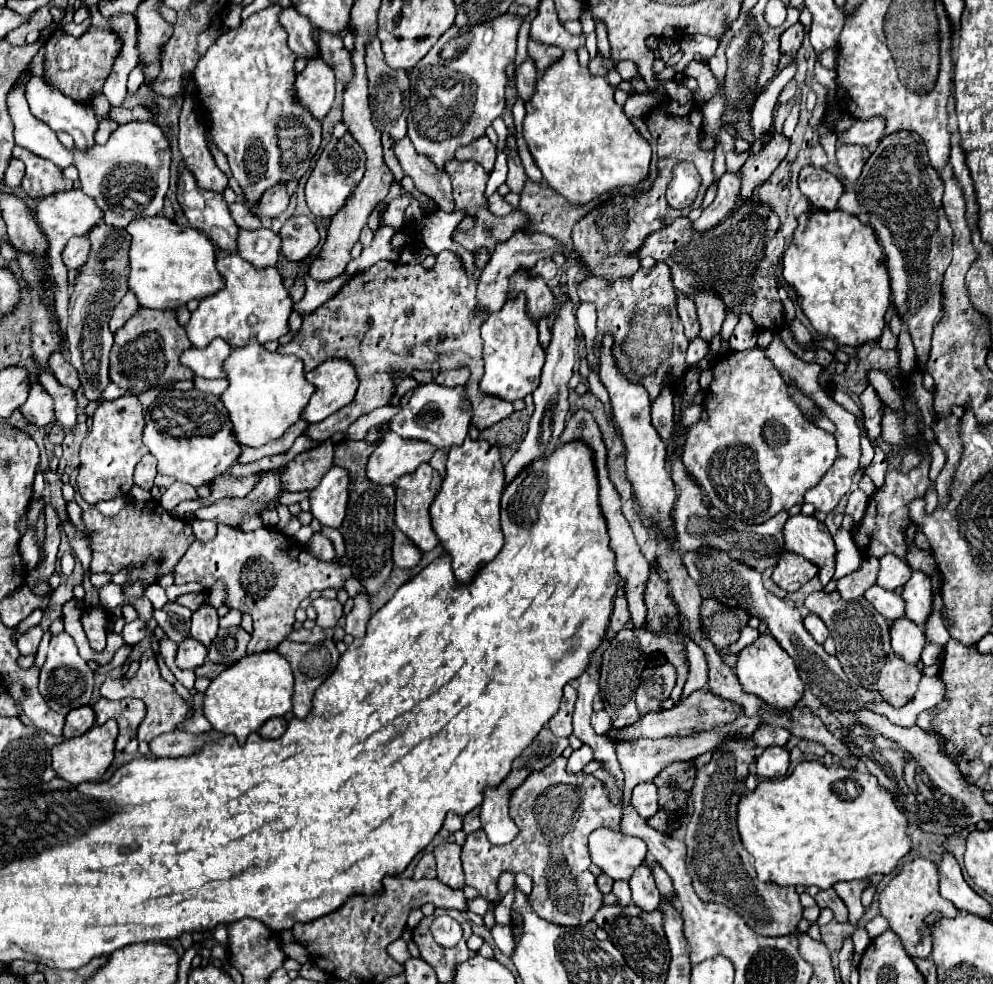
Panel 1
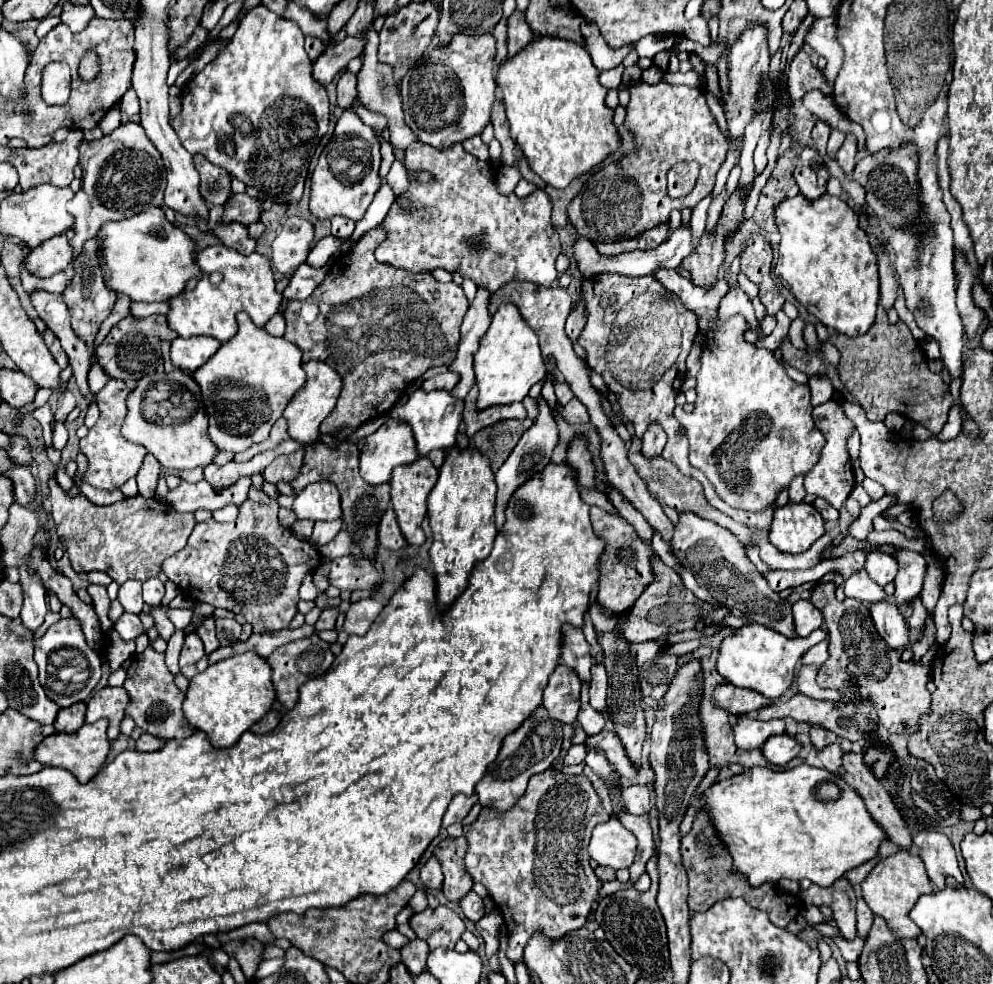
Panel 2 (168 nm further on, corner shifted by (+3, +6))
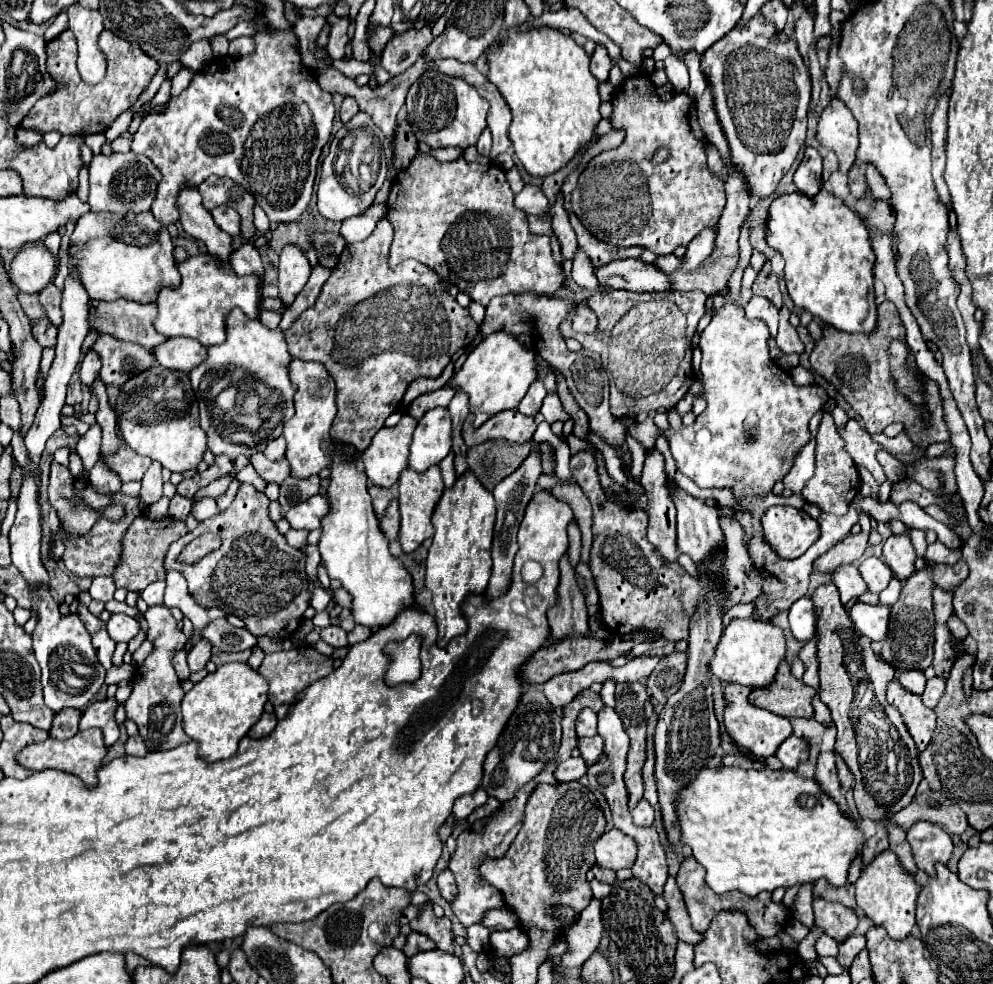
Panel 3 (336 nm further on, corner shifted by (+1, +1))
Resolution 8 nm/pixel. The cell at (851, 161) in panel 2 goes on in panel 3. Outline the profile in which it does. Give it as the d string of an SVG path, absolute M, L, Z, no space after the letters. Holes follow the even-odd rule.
M834 98L820 116L818 140L828 150L836 152L840 172L846 174L854 166L858 150L858 124L852 112L838 98Z

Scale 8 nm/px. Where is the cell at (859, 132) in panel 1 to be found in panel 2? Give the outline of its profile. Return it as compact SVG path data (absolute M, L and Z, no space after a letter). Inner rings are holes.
M832 131L832 135L830 135L830 139L828 139L828 157L834 157L836 155L836 151L840 149L840 145L842 145L842 141L844 141L844 133L842 131Z

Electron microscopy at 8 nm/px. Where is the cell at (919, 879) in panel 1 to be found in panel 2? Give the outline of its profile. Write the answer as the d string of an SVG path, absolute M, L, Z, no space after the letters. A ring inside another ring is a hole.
M898 851L886 859L882 859L860 885L862 899L868 903L868 907L872 909L874 915L880 915L886 921L886 925L898 939L912 939L912 937L920 935L918 925L908 917L908 911L920 895L932 893L932 891L934 889L930 885L922 859L918 855L910 855L906 851Z

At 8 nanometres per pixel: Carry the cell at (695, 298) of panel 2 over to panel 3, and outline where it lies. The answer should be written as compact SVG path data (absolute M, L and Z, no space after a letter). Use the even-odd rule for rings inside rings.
M614 260L604 268L596 268L600 286L628 292L664 292L672 290L672 280L656 264L642 260Z

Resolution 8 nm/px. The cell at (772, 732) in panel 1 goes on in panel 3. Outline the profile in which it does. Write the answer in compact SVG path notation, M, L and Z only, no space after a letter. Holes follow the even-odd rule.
M724 686L724 696L726 696L726 712L724 712L724 728L726 732L732 736L732 740L748 750L754 756L762 756L768 758L776 752L776 748L792 734L792 724L790 720L770 714L768 710L762 708L754 708L752 704L748 704L748 692L752 692L752 688L744 688L744 686Z

